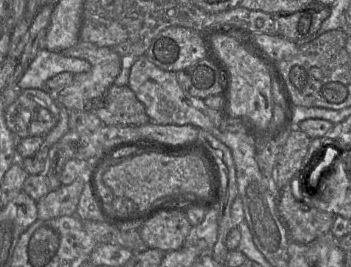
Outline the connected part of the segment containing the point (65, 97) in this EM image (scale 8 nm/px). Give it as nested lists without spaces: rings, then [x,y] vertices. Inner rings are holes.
[[[78,42],[74,46],[64,49],[59,53],[67,57],[84,59],[91,65],[90,71],[74,74],[73,81],[68,86],[60,90],[49,91],[54,94],[54,100],[69,111],[86,111],[90,108],[90,105],[95,105],[95,102],[101,101],[108,88],[113,85],[114,80],[120,73],[121,56],[111,48],[97,46],[88,42]]]

